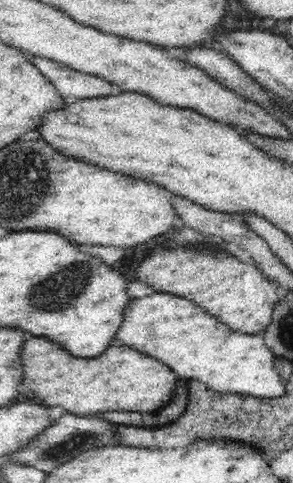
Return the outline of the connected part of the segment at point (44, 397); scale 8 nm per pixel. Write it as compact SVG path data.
M32 337L22 347L22 379L43 405L62 407L72 415L96 416L105 411L136 411L149 414L159 411L174 395L178 377L158 363L130 347L108 347L94 359L78 359L62 351L56 343Z

